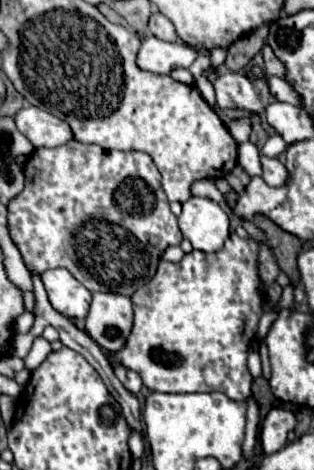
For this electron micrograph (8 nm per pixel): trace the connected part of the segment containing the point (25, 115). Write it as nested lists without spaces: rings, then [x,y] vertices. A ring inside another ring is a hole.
[[[36,106],[22,108],[16,114],[16,126],[32,142],[34,148],[62,146],[74,138],[72,130],[68,128],[68,124],[64,120],[60,120]]]

